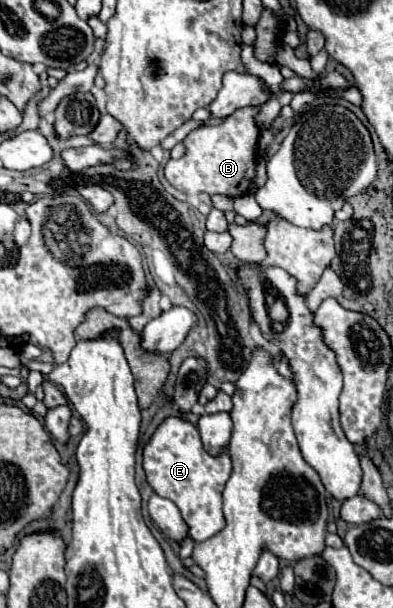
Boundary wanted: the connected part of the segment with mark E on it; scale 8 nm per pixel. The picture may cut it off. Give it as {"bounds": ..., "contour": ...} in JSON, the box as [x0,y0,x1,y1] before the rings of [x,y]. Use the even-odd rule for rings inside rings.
{"bounds":[143,417,233,541],"contour":[[[179,417],[165,419],[143,451],[143,469],[153,491],[159,497],[171,499],[179,507],[193,541],[207,541],[223,529],[225,517],[221,511],[221,493],[233,471],[231,457],[229,453],[211,457],[203,449],[201,435],[195,425]]]}

